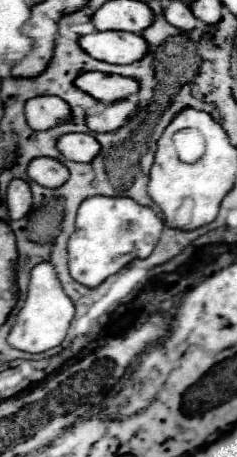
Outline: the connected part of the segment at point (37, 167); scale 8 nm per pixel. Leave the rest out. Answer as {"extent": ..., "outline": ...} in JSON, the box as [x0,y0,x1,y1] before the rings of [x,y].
{"extent":[27,158,69,188],"outline":[[[35,158],[29,164],[27,174],[31,180],[35,180],[37,184],[47,186],[47,188],[59,188],[69,178],[69,170],[63,166],[63,162],[59,162],[55,158]]]}

